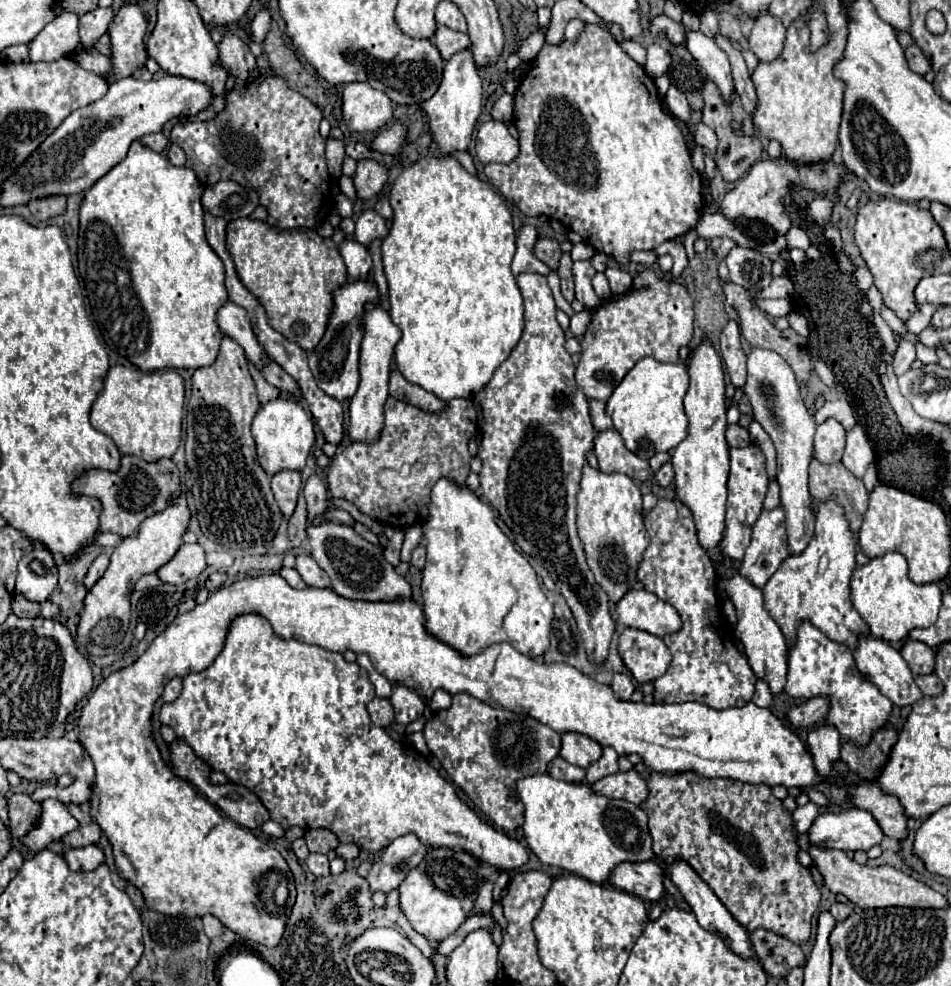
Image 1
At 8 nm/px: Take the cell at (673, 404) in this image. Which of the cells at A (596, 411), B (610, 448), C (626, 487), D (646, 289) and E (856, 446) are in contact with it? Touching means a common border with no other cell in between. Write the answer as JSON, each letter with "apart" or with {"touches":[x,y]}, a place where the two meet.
{"A":{"touches":[609,414]},"B":{"touches":[626,447]},"C":"apart","D":{"touches":[634,365]},"E":"apart"}

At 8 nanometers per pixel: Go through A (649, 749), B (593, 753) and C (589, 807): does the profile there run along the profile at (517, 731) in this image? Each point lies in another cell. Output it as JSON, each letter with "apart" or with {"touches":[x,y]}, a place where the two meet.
{"A":{"touches":[509,710]},"B":{"touches":[560,744]},"C":{"touches":[520,801]}}

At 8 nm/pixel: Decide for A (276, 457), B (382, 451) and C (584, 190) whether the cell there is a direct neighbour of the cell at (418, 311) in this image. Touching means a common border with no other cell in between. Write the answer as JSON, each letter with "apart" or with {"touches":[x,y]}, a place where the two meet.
{"A":"apart","B":{"touches":[460,397]},"C":{"touches":[495,190]}}

